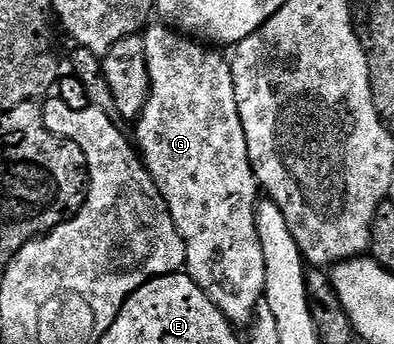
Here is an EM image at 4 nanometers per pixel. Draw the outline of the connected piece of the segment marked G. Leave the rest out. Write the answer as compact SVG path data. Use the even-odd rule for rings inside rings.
M153 23L144 30L145 50L147 51L147 65L149 71L149 98L143 107L141 116L135 122L137 137L135 145L145 163L145 170L155 179L155 187L163 195L167 207L171 211L171 219L175 219L175 227L185 244L185 269L201 290L219 307L219 311L234 326L248 326L252 322L258 305L262 304L265 296L265 280L267 279L267 267L263 259L263 247L259 241L257 230L257 202L259 200L259 186L253 172L253 164L249 162L247 151L247 139L243 131L243 123L239 119L239 107L235 103L235 83L233 82L233 67L228 60L220 57L216 48L208 44L195 41L192 37L184 36L175 29L160 23Z

